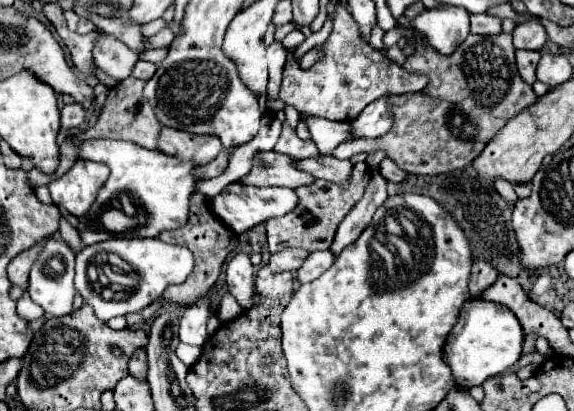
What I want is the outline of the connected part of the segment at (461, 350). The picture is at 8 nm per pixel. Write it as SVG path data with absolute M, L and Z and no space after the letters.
M477 298L469 300L469 309L464 305L465 303L460 310L457 324L446 339L443 358L451 366L457 384L463 388L471 388L483 384L491 376L513 368L521 358L525 334L517 316L507 306Z

